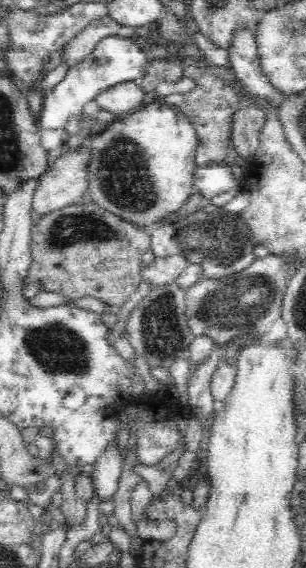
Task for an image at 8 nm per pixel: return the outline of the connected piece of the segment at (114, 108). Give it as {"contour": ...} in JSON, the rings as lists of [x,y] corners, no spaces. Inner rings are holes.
{"contour":[[[135,81],[115,85],[109,90],[101,92],[94,99],[100,110],[107,110],[111,114],[127,114],[129,110],[143,103],[144,92],[141,92]]]}

